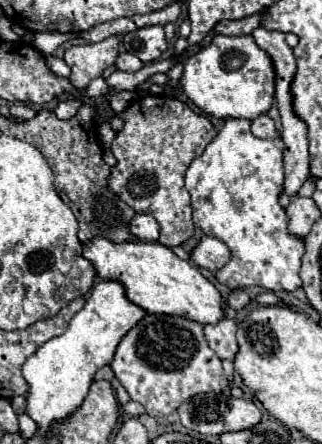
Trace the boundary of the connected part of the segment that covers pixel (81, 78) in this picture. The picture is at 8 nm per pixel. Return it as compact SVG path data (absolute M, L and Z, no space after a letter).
M110 36L98 44L74 44L64 52L64 62L70 66L70 84L76 90L84 90L94 78L98 78L108 66L116 62L118 38Z

